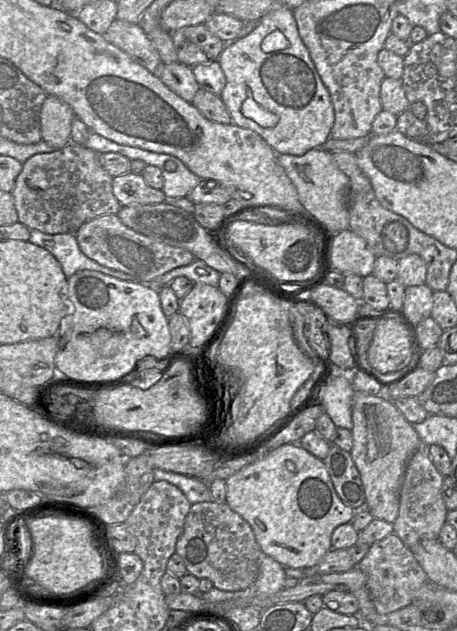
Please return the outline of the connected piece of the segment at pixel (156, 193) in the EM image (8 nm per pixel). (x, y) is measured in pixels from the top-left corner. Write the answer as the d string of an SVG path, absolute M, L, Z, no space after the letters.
M132 172L114 177L112 192L121 206L150 205L166 200L160 189L148 186L141 174Z

